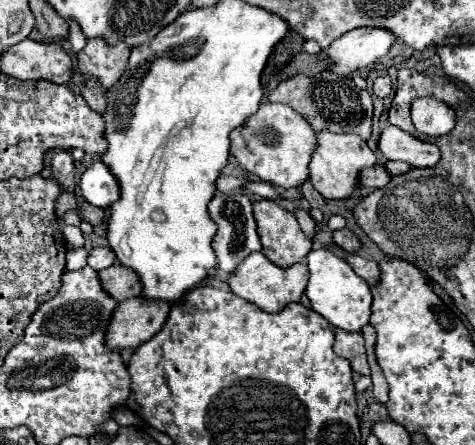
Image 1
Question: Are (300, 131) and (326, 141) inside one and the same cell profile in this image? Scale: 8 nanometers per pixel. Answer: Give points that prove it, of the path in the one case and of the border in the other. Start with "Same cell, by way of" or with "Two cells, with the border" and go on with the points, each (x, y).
Two cells, with the border (309, 179), (308, 166), (312, 157), (312, 152), (316, 147), (315, 133)

